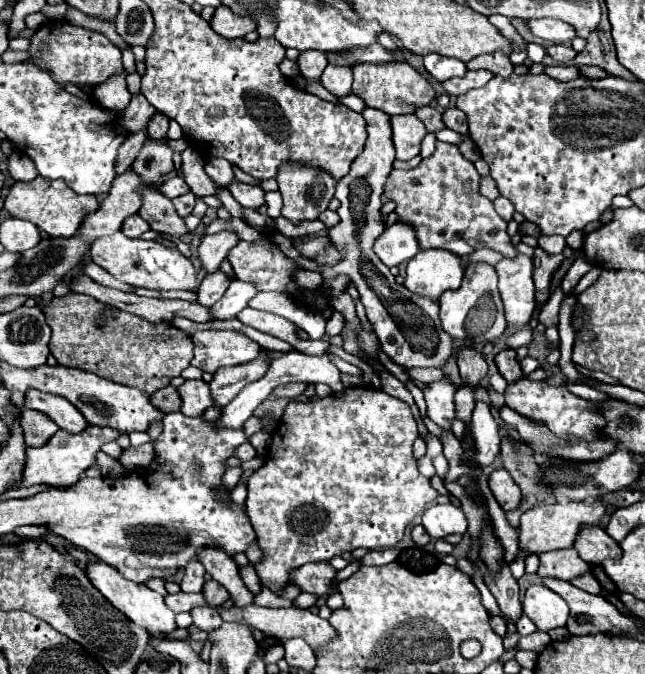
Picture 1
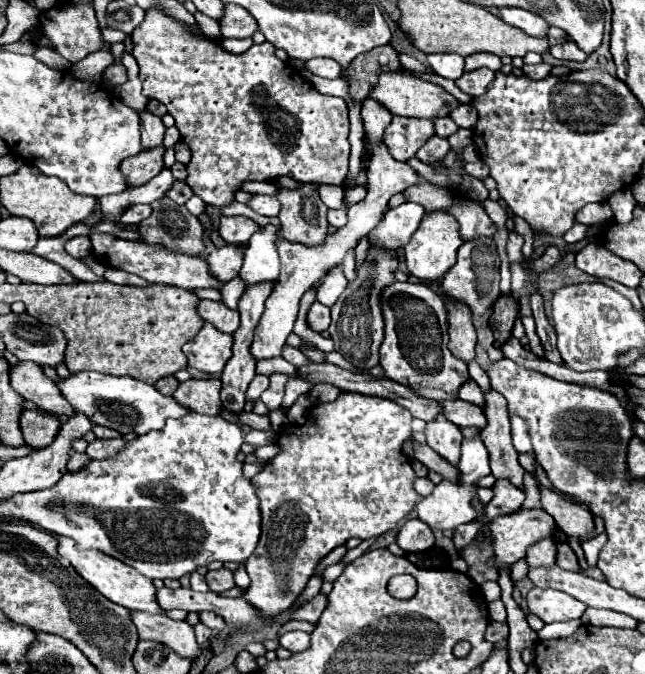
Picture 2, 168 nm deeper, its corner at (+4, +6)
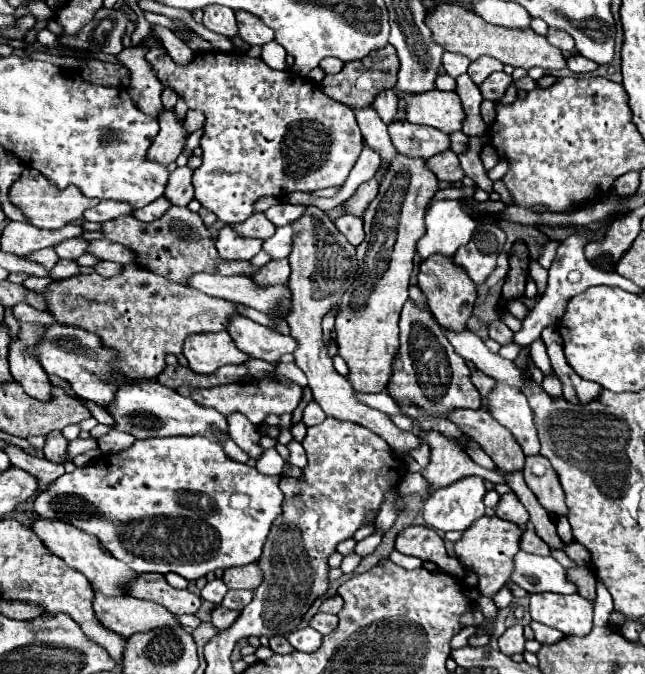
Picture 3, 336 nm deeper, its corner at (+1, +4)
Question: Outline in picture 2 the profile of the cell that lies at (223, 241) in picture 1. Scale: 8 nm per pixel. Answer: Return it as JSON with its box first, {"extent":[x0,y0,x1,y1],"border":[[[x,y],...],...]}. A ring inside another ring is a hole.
{"extent":[219,217,259,243],"border":[[[221,217],[219,225],[219,235],[227,243],[247,243],[249,237],[259,229],[259,225],[253,219],[247,217]]]}

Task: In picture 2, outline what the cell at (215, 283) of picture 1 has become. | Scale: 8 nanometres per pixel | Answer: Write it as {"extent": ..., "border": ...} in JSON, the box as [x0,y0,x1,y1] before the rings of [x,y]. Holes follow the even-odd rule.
{"extent":[207,243,243,283],"border":[[[227,243],[221,249],[213,249],[211,255],[207,257],[207,263],[211,267],[213,277],[227,283],[239,275],[239,269],[243,265],[243,249],[241,249],[241,245]]]}

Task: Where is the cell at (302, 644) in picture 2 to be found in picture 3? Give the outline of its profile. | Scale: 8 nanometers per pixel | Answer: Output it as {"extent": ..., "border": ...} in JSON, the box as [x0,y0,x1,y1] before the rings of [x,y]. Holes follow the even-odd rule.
{"extent":[288,627,322,653],"border":[[[304,627],[304,629],[296,629],[288,635],[290,645],[296,651],[304,651],[304,653],[314,653],[320,643],[322,643],[322,635],[318,631],[314,631],[312,627]]]}

